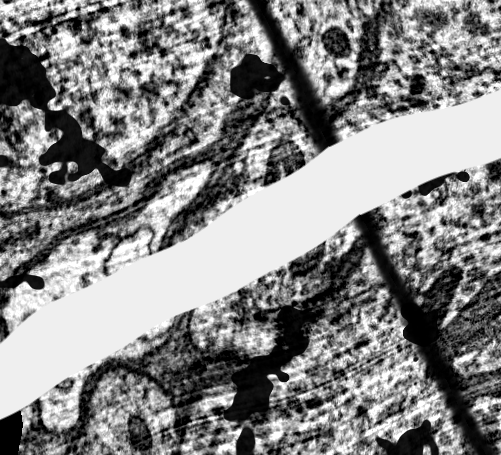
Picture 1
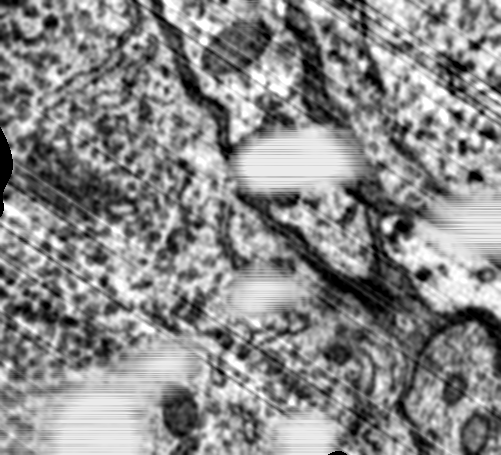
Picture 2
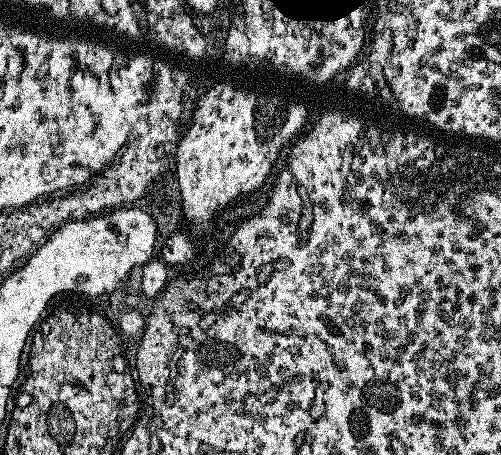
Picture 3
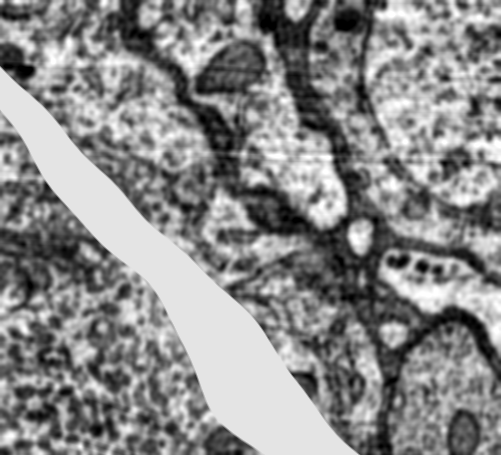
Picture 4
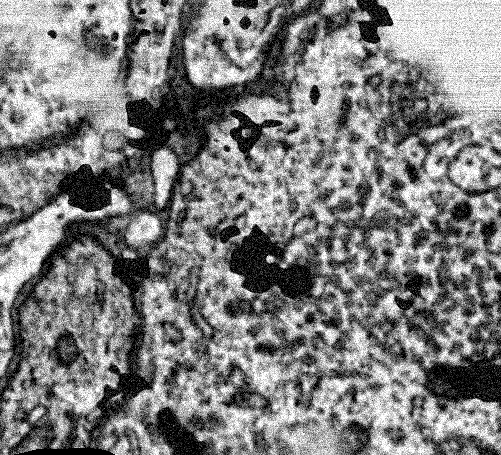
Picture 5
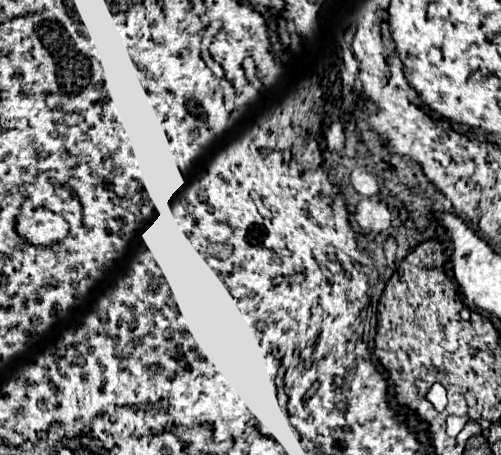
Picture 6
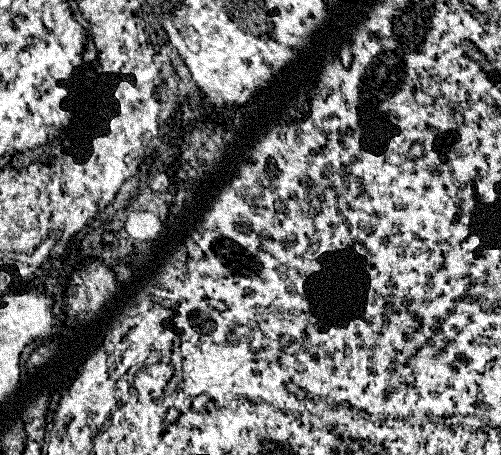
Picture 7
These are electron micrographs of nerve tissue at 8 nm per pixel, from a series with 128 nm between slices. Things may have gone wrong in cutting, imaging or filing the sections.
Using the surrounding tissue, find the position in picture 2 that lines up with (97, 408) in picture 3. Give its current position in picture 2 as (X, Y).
(442, 400)

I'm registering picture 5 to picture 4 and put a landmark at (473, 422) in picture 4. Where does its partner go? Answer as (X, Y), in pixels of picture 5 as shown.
(55, 352)

